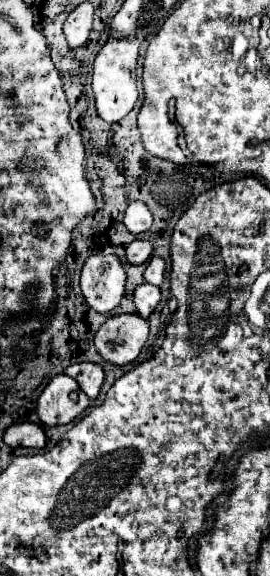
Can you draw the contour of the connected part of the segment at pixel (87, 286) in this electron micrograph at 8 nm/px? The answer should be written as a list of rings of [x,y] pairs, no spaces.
[[[116,253],[112,255],[90,255],[84,263],[80,287],[86,303],[98,311],[108,313],[120,305],[124,297],[126,271]]]

